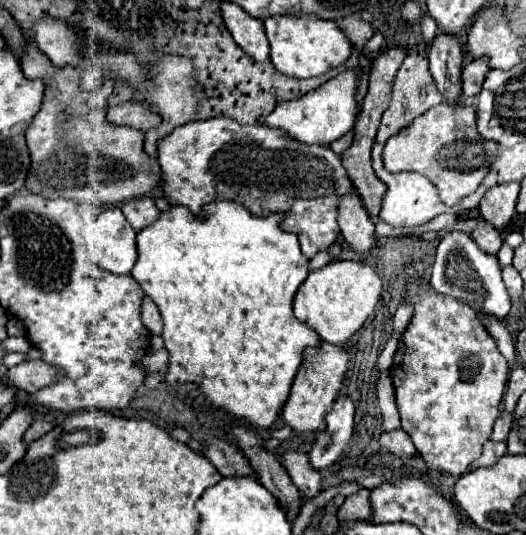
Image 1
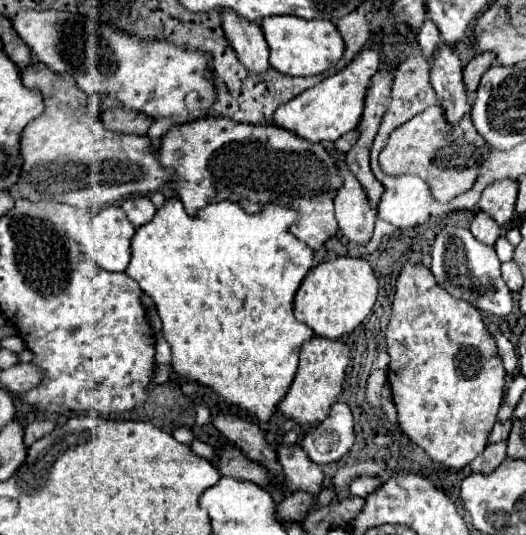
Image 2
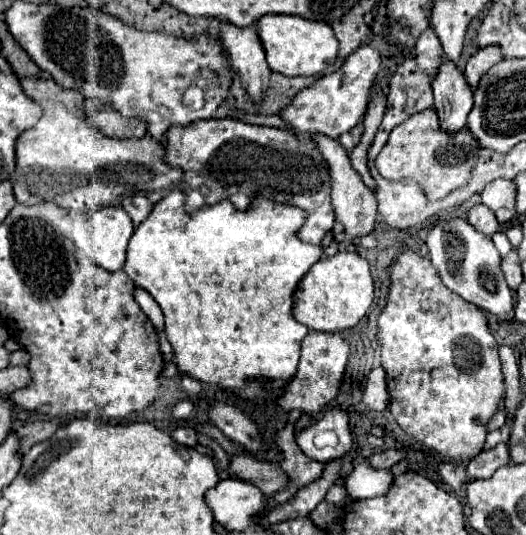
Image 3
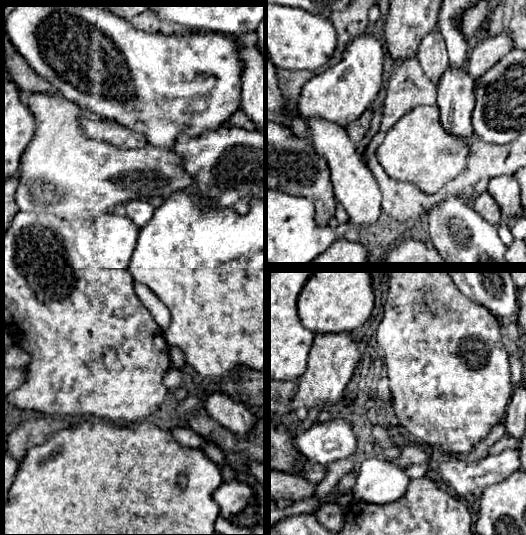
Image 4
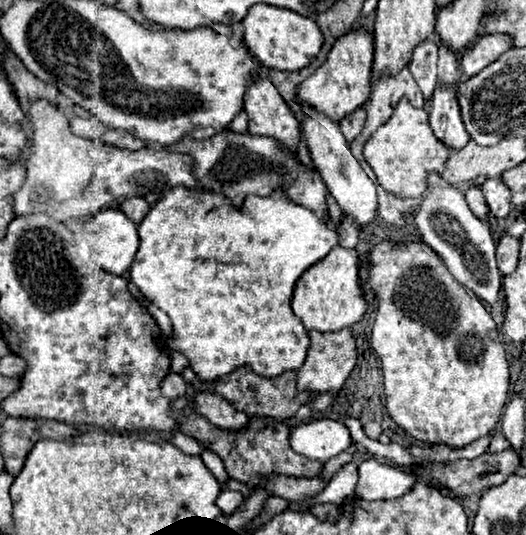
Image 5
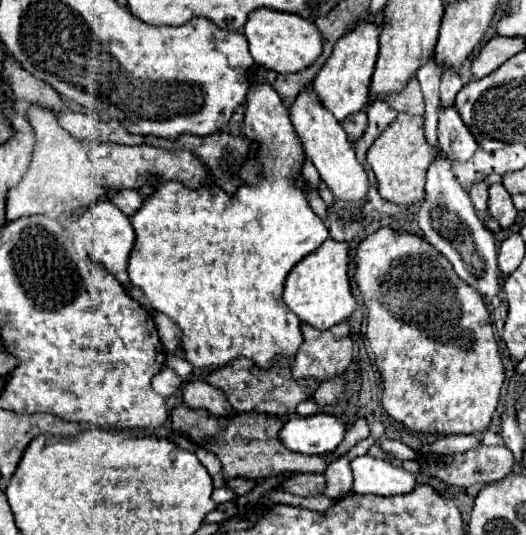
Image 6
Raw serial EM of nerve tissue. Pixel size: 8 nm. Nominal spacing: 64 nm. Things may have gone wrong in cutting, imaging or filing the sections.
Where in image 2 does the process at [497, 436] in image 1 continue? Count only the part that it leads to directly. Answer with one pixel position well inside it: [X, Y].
[502, 430]

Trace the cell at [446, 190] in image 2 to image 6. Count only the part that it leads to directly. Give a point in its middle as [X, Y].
[400, 158]

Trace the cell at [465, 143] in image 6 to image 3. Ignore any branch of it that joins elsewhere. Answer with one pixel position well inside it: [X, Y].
[453, 98]

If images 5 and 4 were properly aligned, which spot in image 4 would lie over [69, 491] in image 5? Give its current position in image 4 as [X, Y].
[69, 485]

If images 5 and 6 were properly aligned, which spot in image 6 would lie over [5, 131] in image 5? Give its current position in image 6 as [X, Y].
[1, 126]

